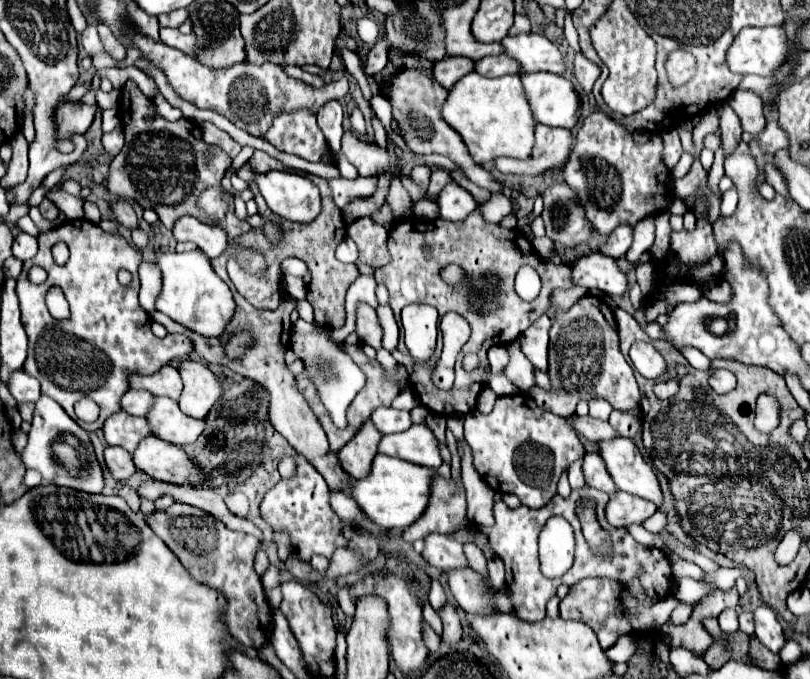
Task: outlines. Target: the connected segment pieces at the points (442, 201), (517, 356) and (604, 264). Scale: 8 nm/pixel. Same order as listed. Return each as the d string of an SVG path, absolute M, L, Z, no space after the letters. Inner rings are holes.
M450 182L444 186L444 190L438 194L438 208L440 208L440 218L450 220L450 222L460 222L464 220L478 204L474 198L460 188L456 182Z
M516 338L512 344L506 344L506 350L508 350L510 360L508 360L506 368L502 370L504 376L514 386L518 386L522 392L530 390L534 386L534 366L530 364L530 360L520 350L520 340Z
M590 252L580 256L572 264L572 284L584 286L588 290L598 288L604 294L612 296L626 292L628 278L624 272L618 270L614 258L600 252Z

